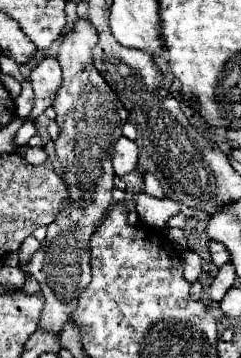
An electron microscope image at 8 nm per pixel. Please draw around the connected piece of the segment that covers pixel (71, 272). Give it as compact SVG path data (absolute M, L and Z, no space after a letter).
M77 19L75 27L61 37L57 61L63 69L63 81L53 101L59 125L59 137L55 139L55 151L63 167L63 183L69 199L59 209L55 221L47 225L47 237L41 241L41 249L31 257L25 267L33 275L45 299L39 329L61 333L69 321L81 291L91 283L89 269L89 239L95 233L99 221L107 213L113 201L115 171L111 165L111 147L121 137L121 127L127 123L129 113L119 103L117 95L105 83L101 73L95 69L91 51L97 43L97 31L89 19Z

